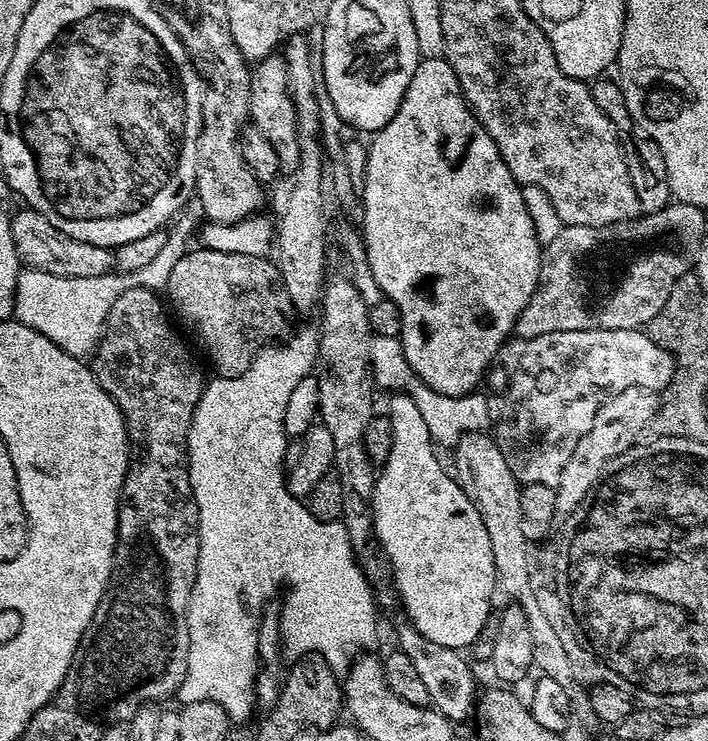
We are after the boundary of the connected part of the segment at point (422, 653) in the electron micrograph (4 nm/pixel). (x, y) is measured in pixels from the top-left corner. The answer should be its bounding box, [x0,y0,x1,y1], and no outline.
[396,622,478,722]

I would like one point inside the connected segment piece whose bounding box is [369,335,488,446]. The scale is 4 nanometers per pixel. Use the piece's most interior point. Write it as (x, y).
(448, 418)

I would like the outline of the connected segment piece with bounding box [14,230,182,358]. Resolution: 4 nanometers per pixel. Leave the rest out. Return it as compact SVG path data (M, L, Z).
M174 230L168 232L166 246L162 254L157 254L150 266L127 274L109 274L94 278L62 278L58 274L46 274L42 270L24 268L16 280L16 307L14 316L17 321L50 338L62 350L77 358L87 357L96 351L100 335L104 332L104 323L110 314L110 306L126 290L131 288L167 289L170 270L182 254L180 236Z

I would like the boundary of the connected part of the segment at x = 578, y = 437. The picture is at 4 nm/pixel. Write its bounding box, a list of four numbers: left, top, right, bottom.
[494,328,676,488]

